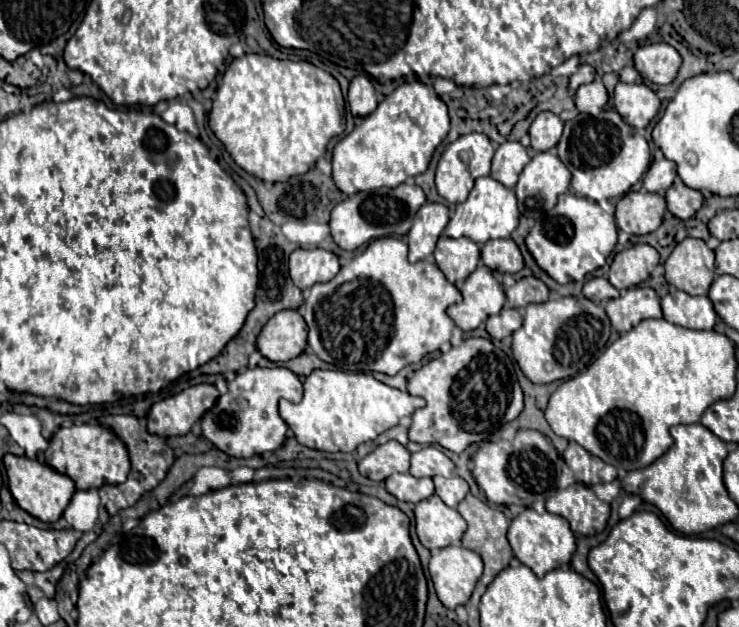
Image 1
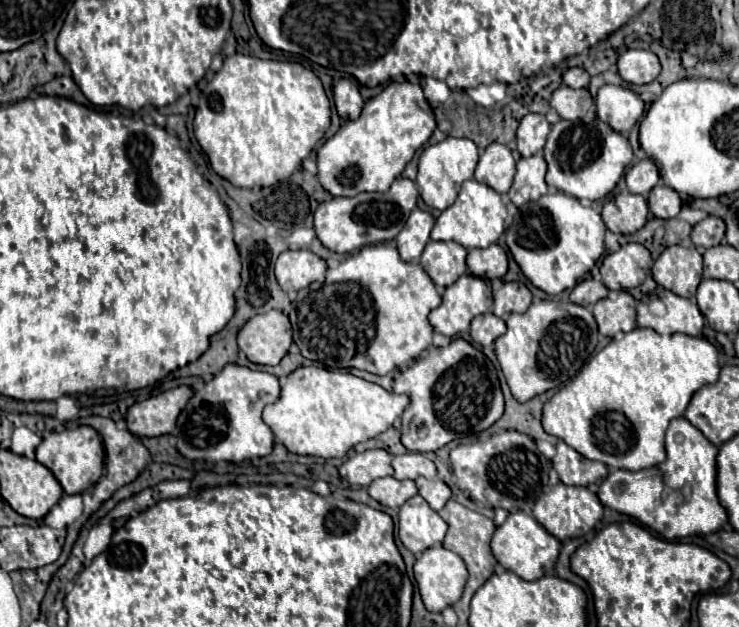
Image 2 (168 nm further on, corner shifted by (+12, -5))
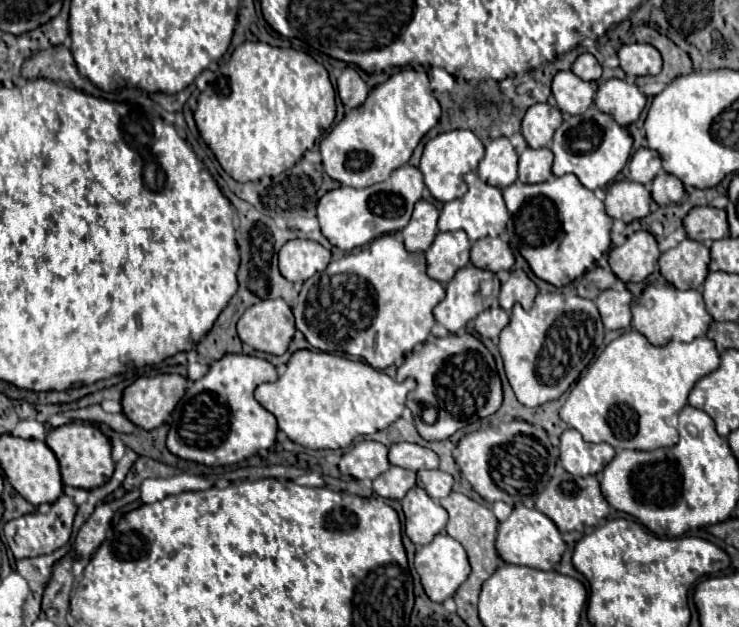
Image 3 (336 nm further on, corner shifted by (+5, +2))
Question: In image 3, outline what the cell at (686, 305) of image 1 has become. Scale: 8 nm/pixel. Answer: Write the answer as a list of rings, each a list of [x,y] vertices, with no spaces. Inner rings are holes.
[[[671,283],[647,285],[641,297],[633,301],[631,311],[633,311],[633,327],[639,333],[643,333],[653,345],[665,345],[669,339],[689,343],[695,337],[703,337],[709,329],[709,323],[713,321],[705,309],[705,303],[699,291],[693,291],[693,289],[679,291]]]

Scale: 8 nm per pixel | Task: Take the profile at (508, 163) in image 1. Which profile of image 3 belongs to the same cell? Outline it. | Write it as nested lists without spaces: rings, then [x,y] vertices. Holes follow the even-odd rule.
[[[497,137],[485,147],[485,155],[479,161],[479,177],[505,189],[517,181],[517,151],[507,137]]]

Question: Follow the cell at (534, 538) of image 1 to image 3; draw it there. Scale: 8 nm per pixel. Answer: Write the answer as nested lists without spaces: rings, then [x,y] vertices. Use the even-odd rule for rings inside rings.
[[[525,505],[515,507],[513,513],[509,515],[507,521],[499,523],[499,533],[497,533],[497,553],[503,561],[513,563],[513,565],[525,565],[525,567],[533,567],[533,569],[541,569],[541,571],[551,571],[563,551],[565,551],[565,541],[561,531],[555,527],[555,523],[543,515],[537,509],[529,509]]]

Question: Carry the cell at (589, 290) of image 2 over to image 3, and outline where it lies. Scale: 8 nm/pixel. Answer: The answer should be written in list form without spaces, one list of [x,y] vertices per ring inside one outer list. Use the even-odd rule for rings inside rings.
[[[601,267],[585,273],[581,279],[579,279],[579,285],[577,285],[577,293],[585,299],[597,299],[597,295],[609,287],[613,287],[613,283],[617,281],[617,277],[611,273],[611,271],[605,271]]]

